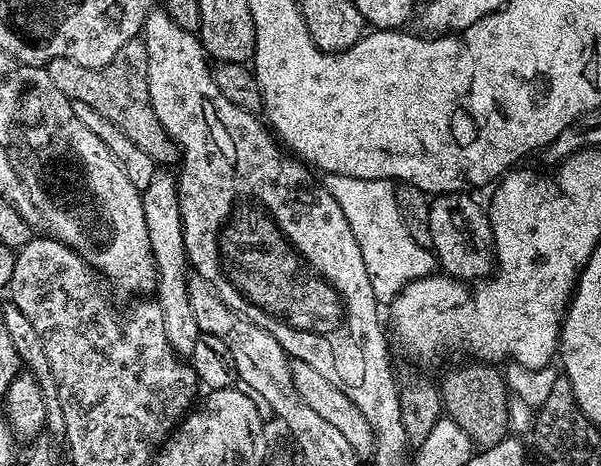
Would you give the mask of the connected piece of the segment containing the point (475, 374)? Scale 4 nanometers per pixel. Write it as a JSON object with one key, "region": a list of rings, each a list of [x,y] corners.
{"region":[[[466,362],[463,368],[454,368],[440,383],[440,395],[442,398],[442,406],[445,415],[456,422],[456,426],[460,426],[460,430],[464,430],[464,434],[468,434],[471,445],[477,446],[479,449],[491,448],[507,439],[508,433],[511,431],[510,426],[510,402],[511,397],[508,395],[508,389],[503,373],[497,367],[481,362]]]}

